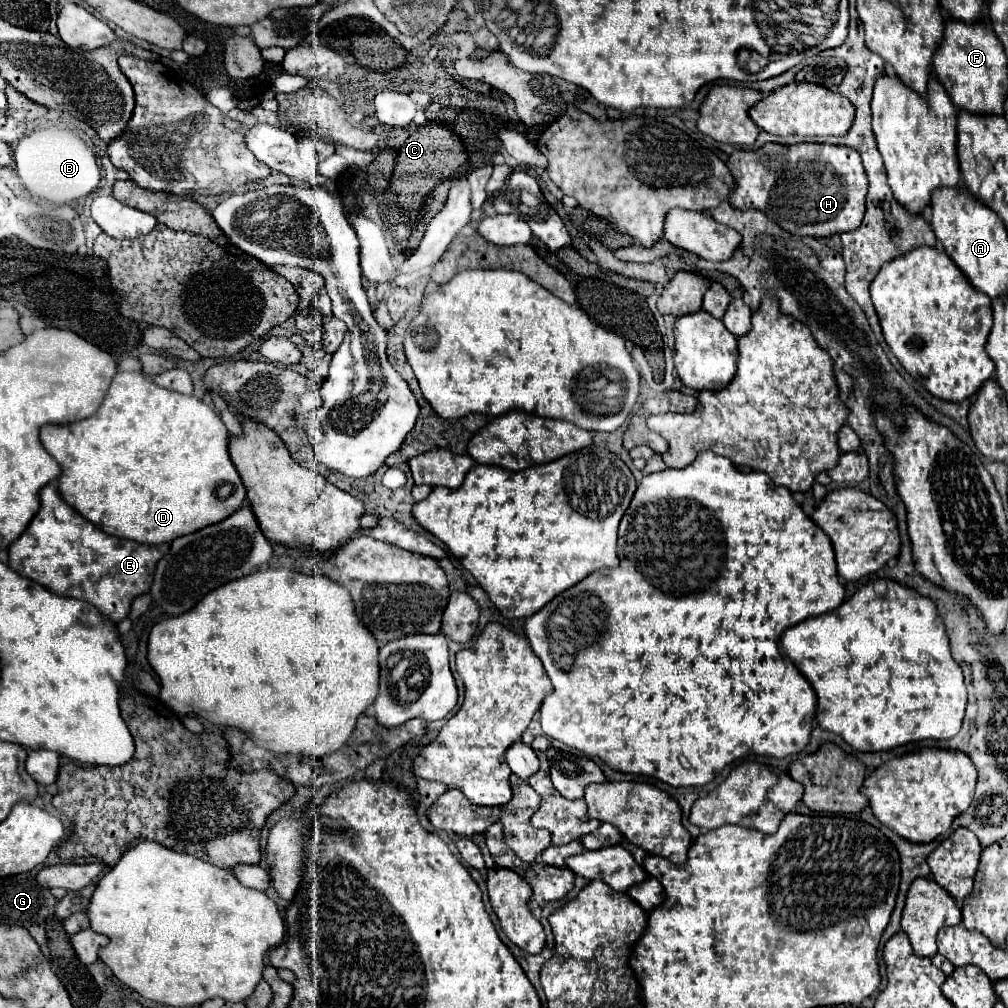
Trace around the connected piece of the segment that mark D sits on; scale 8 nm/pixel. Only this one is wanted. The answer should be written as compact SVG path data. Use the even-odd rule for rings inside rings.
M118 372L94 416L68 426L44 426L40 430L46 452L52 454L64 470L60 476L62 498L106 534L142 544L172 542L228 518L244 504L246 488L228 454L230 438L232 434L216 410L196 396L156 386L142 372ZM222 484L232 486L226 498L218 496Z

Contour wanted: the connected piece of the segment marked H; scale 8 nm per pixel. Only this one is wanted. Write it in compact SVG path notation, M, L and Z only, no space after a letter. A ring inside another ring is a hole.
M770 142L758 150L748 150L748 152L736 150L726 164L736 182L730 194L730 204L742 210L758 208L764 214L768 214L768 218L772 218L772 222L776 222L782 230L794 236L814 236L814 238L834 236L834 234L856 230L864 220L868 176L864 174L860 154L848 146L816 144L816 142L784 146L784 144Z

